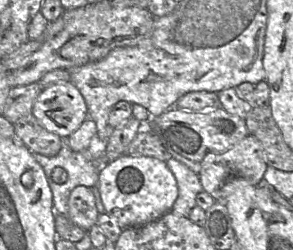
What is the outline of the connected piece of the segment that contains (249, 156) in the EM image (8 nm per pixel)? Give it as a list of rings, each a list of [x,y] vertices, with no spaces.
[[[249,134],[236,145],[222,153],[208,153],[199,163],[201,163],[201,170],[198,175],[202,190],[212,195],[216,200],[220,199],[221,187],[230,177],[242,177],[254,185],[265,183],[263,177],[267,169],[267,163],[263,148],[260,141]]]

